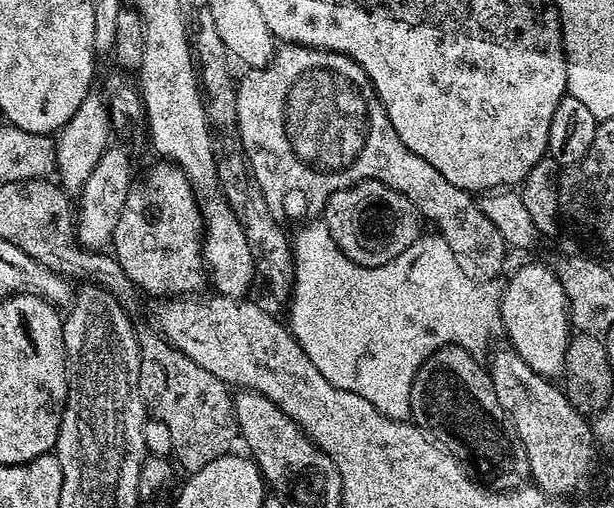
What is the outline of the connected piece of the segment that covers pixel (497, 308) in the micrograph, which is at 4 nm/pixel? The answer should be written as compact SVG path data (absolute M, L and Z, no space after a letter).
M310 222L299 228L302 229L298 237L295 235L292 240L294 290L288 301L290 335L298 340L304 354L312 358L312 366L316 366L332 386L360 394L360 398L372 402L372 406L389 420L409 417L414 376L432 353L455 344L469 352L482 354L490 340L496 339L503 331L499 285L494 285L494 282L477 284L442 236L423 234L416 243L408 246L408 250L404 250L404 254L392 258L392 262L365 268L352 262L338 249L338 243L325 223Z

